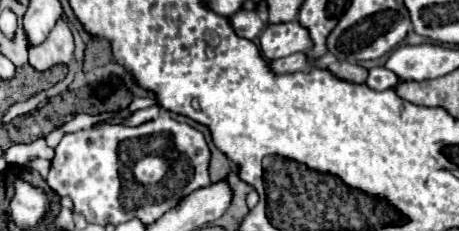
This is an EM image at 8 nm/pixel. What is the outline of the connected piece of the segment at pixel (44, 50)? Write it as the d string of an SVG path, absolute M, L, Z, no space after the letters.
M58 21L40 45L30 47L30 65L38 71L46 71L58 63L68 65L74 57L74 37L66 21Z

